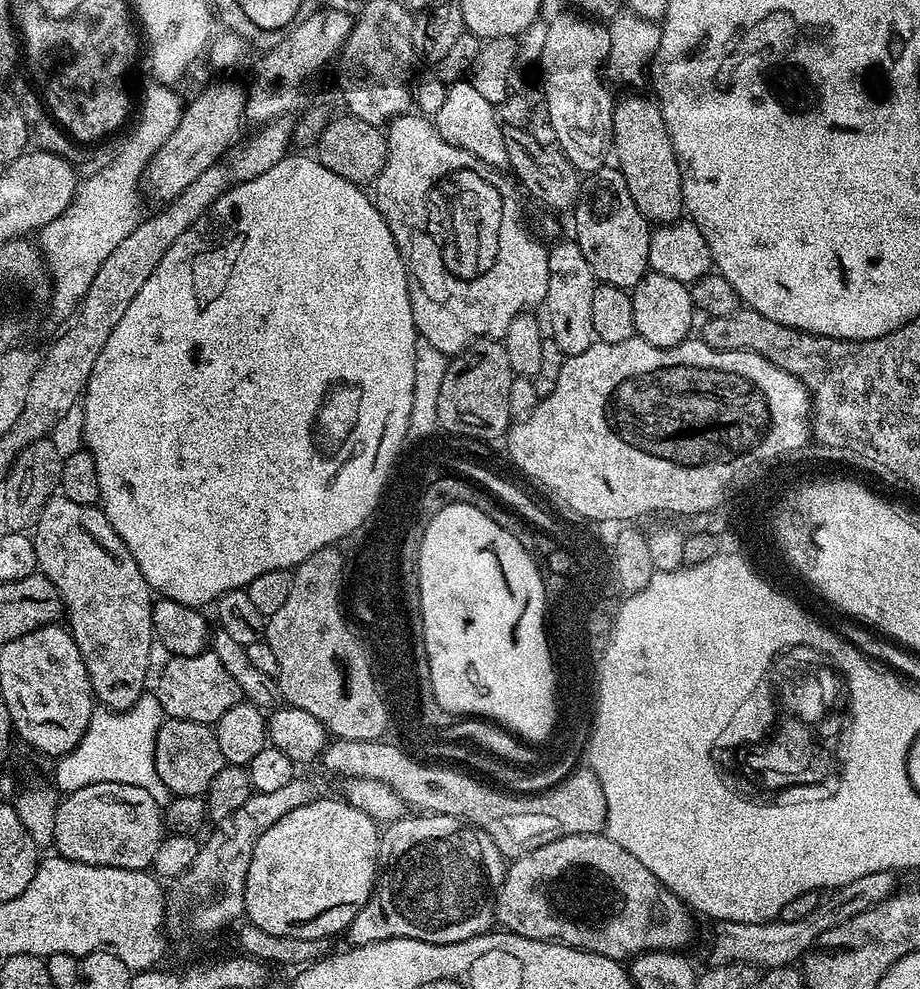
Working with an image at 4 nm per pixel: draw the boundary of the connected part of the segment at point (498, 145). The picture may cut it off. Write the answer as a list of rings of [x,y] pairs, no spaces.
[[[471,79],[456,80],[447,85],[440,101],[440,109],[434,113],[434,123],[438,134],[442,134],[450,146],[458,146],[458,150],[474,154],[474,158],[486,162],[491,168],[508,168],[504,124],[498,115],[497,105],[486,102],[486,98],[474,90]]]

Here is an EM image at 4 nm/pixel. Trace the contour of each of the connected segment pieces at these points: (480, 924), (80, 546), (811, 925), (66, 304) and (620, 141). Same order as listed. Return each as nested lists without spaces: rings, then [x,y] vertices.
[[[408,814],[391,821],[381,831],[376,884],[366,906],[358,910],[354,922],[346,929],[349,945],[373,944],[383,940],[421,940],[431,944],[453,944],[482,936],[493,927],[496,919],[496,893],[500,891],[504,881],[506,857],[485,832],[461,824],[453,816]]]
[[[53,494],[43,501],[34,525],[36,566],[60,595],[63,615],[74,642],[86,662],[92,679],[92,695],[103,707],[114,712],[125,712],[138,702],[145,691],[144,679],[148,676],[148,663],[152,660],[154,637],[152,634],[152,606],[154,593],[148,587],[134,554],[126,550],[126,542],[118,538],[114,526],[106,518],[103,508],[79,505],[61,494]]]
[[[876,871],[865,877],[855,879],[842,888],[835,889],[818,907],[797,921],[786,922],[779,918],[766,923],[730,923],[719,921],[715,928],[708,948],[708,961],[711,965],[748,963],[763,969],[783,968],[795,965],[809,948],[826,930],[840,926],[842,922],[864,913],[870,907],[880,904],[897,889],[895,873]]]
[[[159,82],[144,92],[144,101],[140,104],[140,121],[132,132],[132,137],[120,148],[120,153],[109,162],[105,168],[97,170],[93,176],[79,181],[76,193],[72,195],[70,206],[54,218],[45,228],[39,229],[38,248],[42,260],[48,263],[52,271],[53,309],[60,312],[77,311],[78,305],[84,299],[90,282],[94,282],[94,274],[98,274],[98,266],[110,258],[114,246],[126,238],[140,223],[142,212],[136,209],[136,187],[141,187],[144,169],[148,159],[166,142],[168,134],[178,126],[182,111],[182,99],[176,93],[175,87]]]
[[[628,96],[625,100],[617,99],[613,110],[612,151],[615,167],[626,178],[626,186],[630,186],[630,198],[634,198],[634,206],[653,225],[675,224],[685,215],[682,198],[682,174],[674,154],[674,146],[670,142],[670,134],[666,130],[666,122],[660,113],[660,105],[651,99],[643,100],[640,96]]]

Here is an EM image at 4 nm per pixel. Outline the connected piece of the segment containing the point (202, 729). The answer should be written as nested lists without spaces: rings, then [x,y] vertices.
[[[171,718],[161,724],[156,735],[156,769],[173,796],[204,796],[214,782],[214,774],[224,765],[218,738],[209,725]]]

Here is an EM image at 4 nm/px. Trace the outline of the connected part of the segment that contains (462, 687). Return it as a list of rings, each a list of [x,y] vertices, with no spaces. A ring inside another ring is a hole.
[[[462,504],[459,509],[449,508],[446,514],[436,516],[436,525],[432,526],[428,530],[428,540],[424,543],[424,550],[422,552],[420,572],[422,574],[422,620],[424,626],[424,640],[428,644],[430,653],[430,675],[436,680],[436,695],[438,697],[438,704],[445,709],[446,712],[451,713],[454,716],[460,717],[462,715],[474,715],[483,717],[485,721],[495,722],[503,729],[507,729],[508,732],[520,740],[527,742],[528,740],[539,740],[540,735],[547,732],[549,725],[549,712],[550,712],[550,688],[549,688],[549,674],[547,673],[548,660],[542,654],[543,637],[540,637],[540,593],[537,592],[540,585],[540,576],[538,574],[538,564],[532,560],[528,560],[530,554],[529,549],[522,546],[522,542],[518,542],[518,538],[514,538],[514,534],[510,534],[509,531],[504,530],[501,526],[498,526],[492,520],[489,520],[487,516],[476,514],[474,506],[469,504]]]

